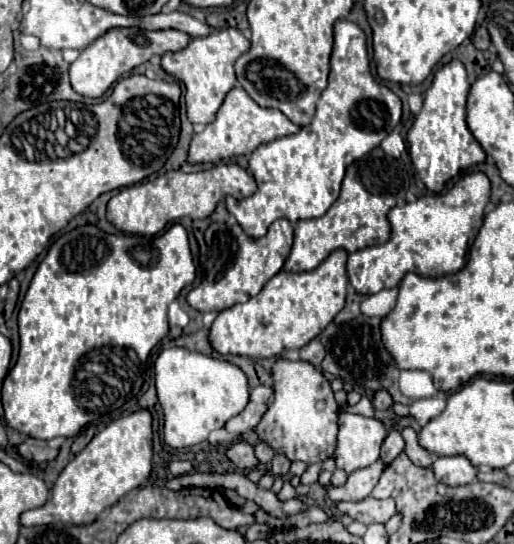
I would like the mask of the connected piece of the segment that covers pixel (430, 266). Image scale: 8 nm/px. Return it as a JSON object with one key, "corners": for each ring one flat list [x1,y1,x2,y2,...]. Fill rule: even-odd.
{"corners":[[473,172,465,174,447,194,421,196,417,202,395,206,389,212,389,242,349,254,347,276,355,292,369,296,385,288,397,288,407,272,439,278,461,270,461,266,465,266,473,238,481,228,489,192,487,176,483,172]]}

